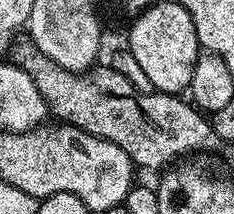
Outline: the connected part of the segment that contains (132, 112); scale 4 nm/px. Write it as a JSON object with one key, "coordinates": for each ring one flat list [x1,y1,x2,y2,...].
{"coordinates":[[30,47,24,51,21,50,18,57,19,65,22,66,25,73,30,74,30,78,33,79,40,91,40,95,45,99,47,110,53,116,55,113,58,116,55,118,59,122,74,125,94,137,102,137,106,141,116,143,116,147,123,149,130,156,131,162,135,166,143,165,146,169,159,168,158,170,161,170,168,163,165,161,170,160,176,153,182,155,187,151,197,150,199,147,205,146,202,144,206,140,211,140,211,122,189,100,173,93,159,93,157,91,145,93,140,91,124,74,119,73,117,68,98,69,99,67,91,67,83,73,73,73,56,64,56,62,50,61,49,58,39,55]]}

